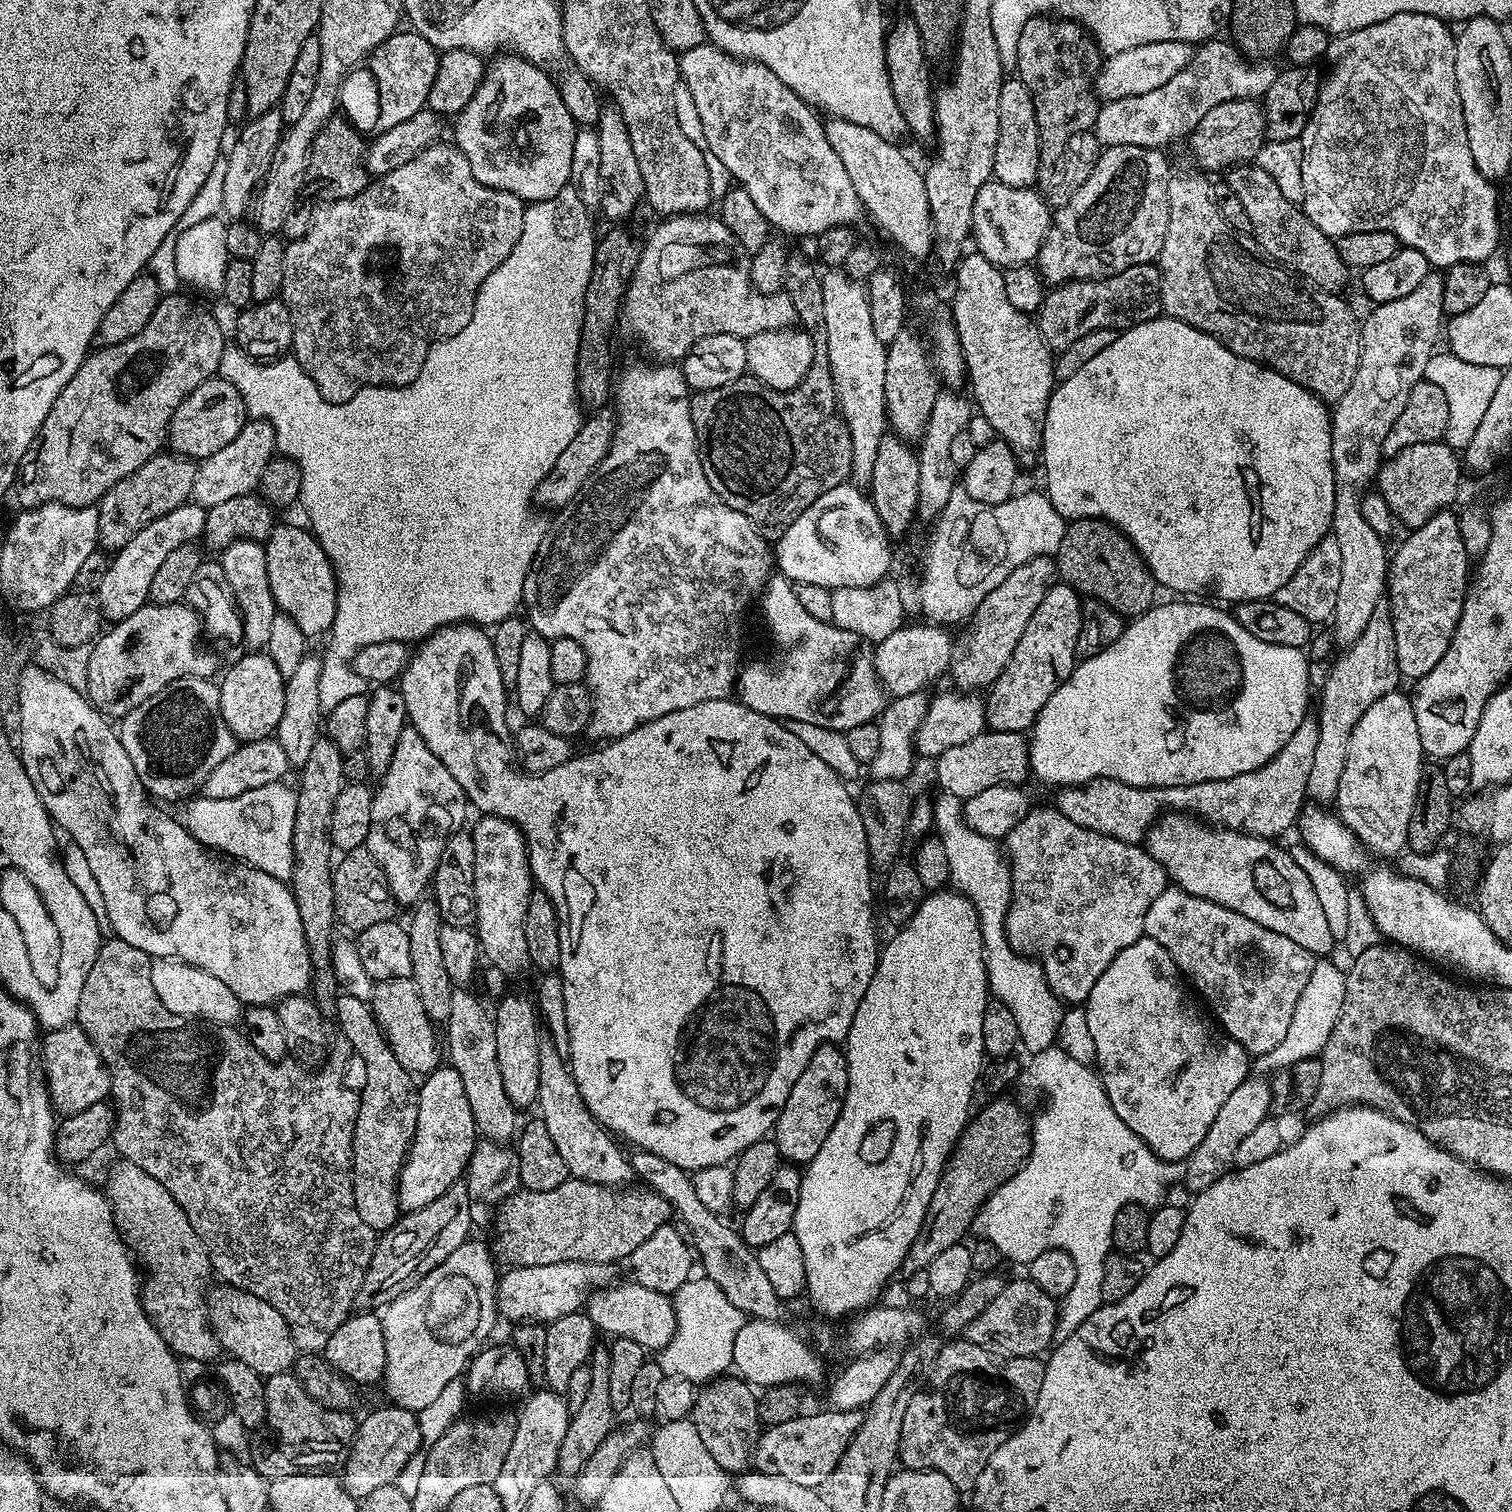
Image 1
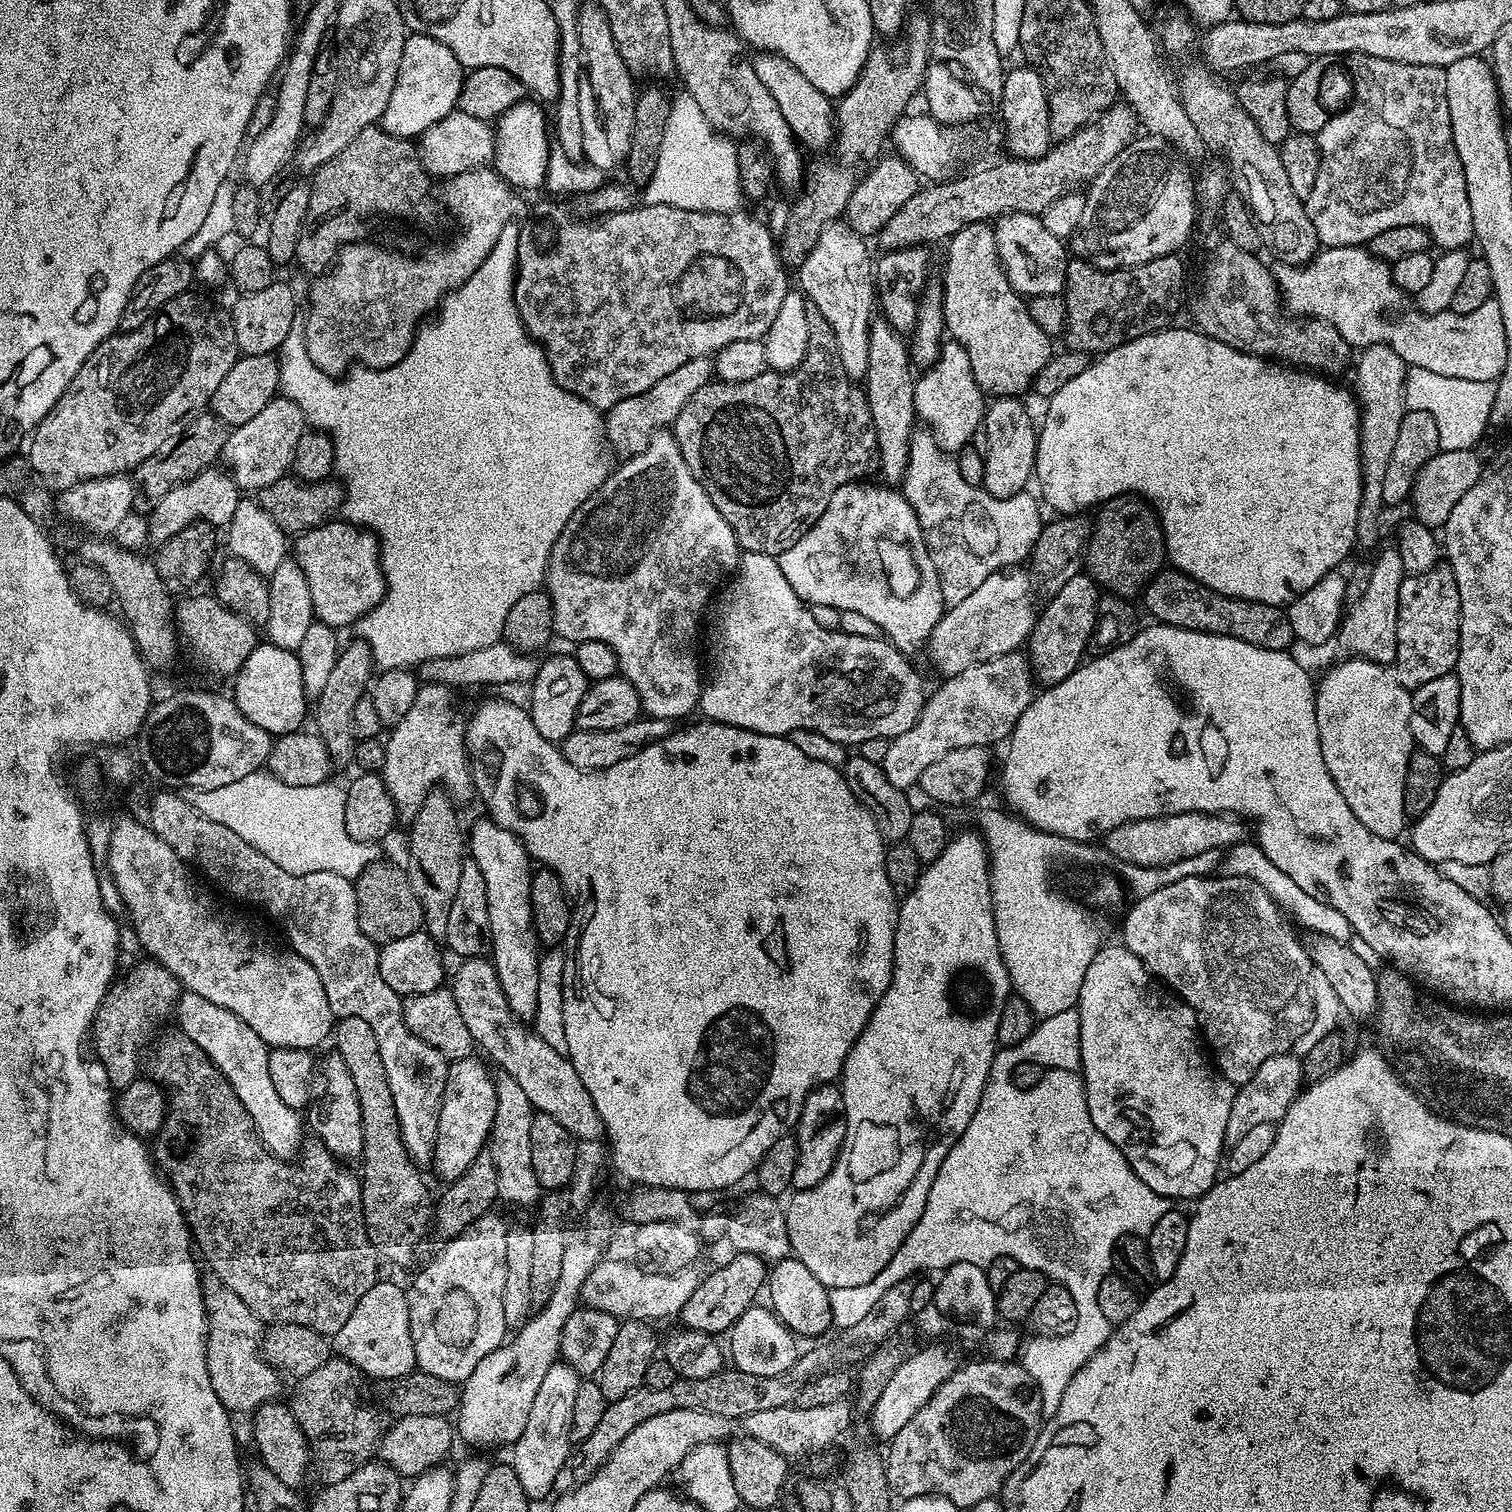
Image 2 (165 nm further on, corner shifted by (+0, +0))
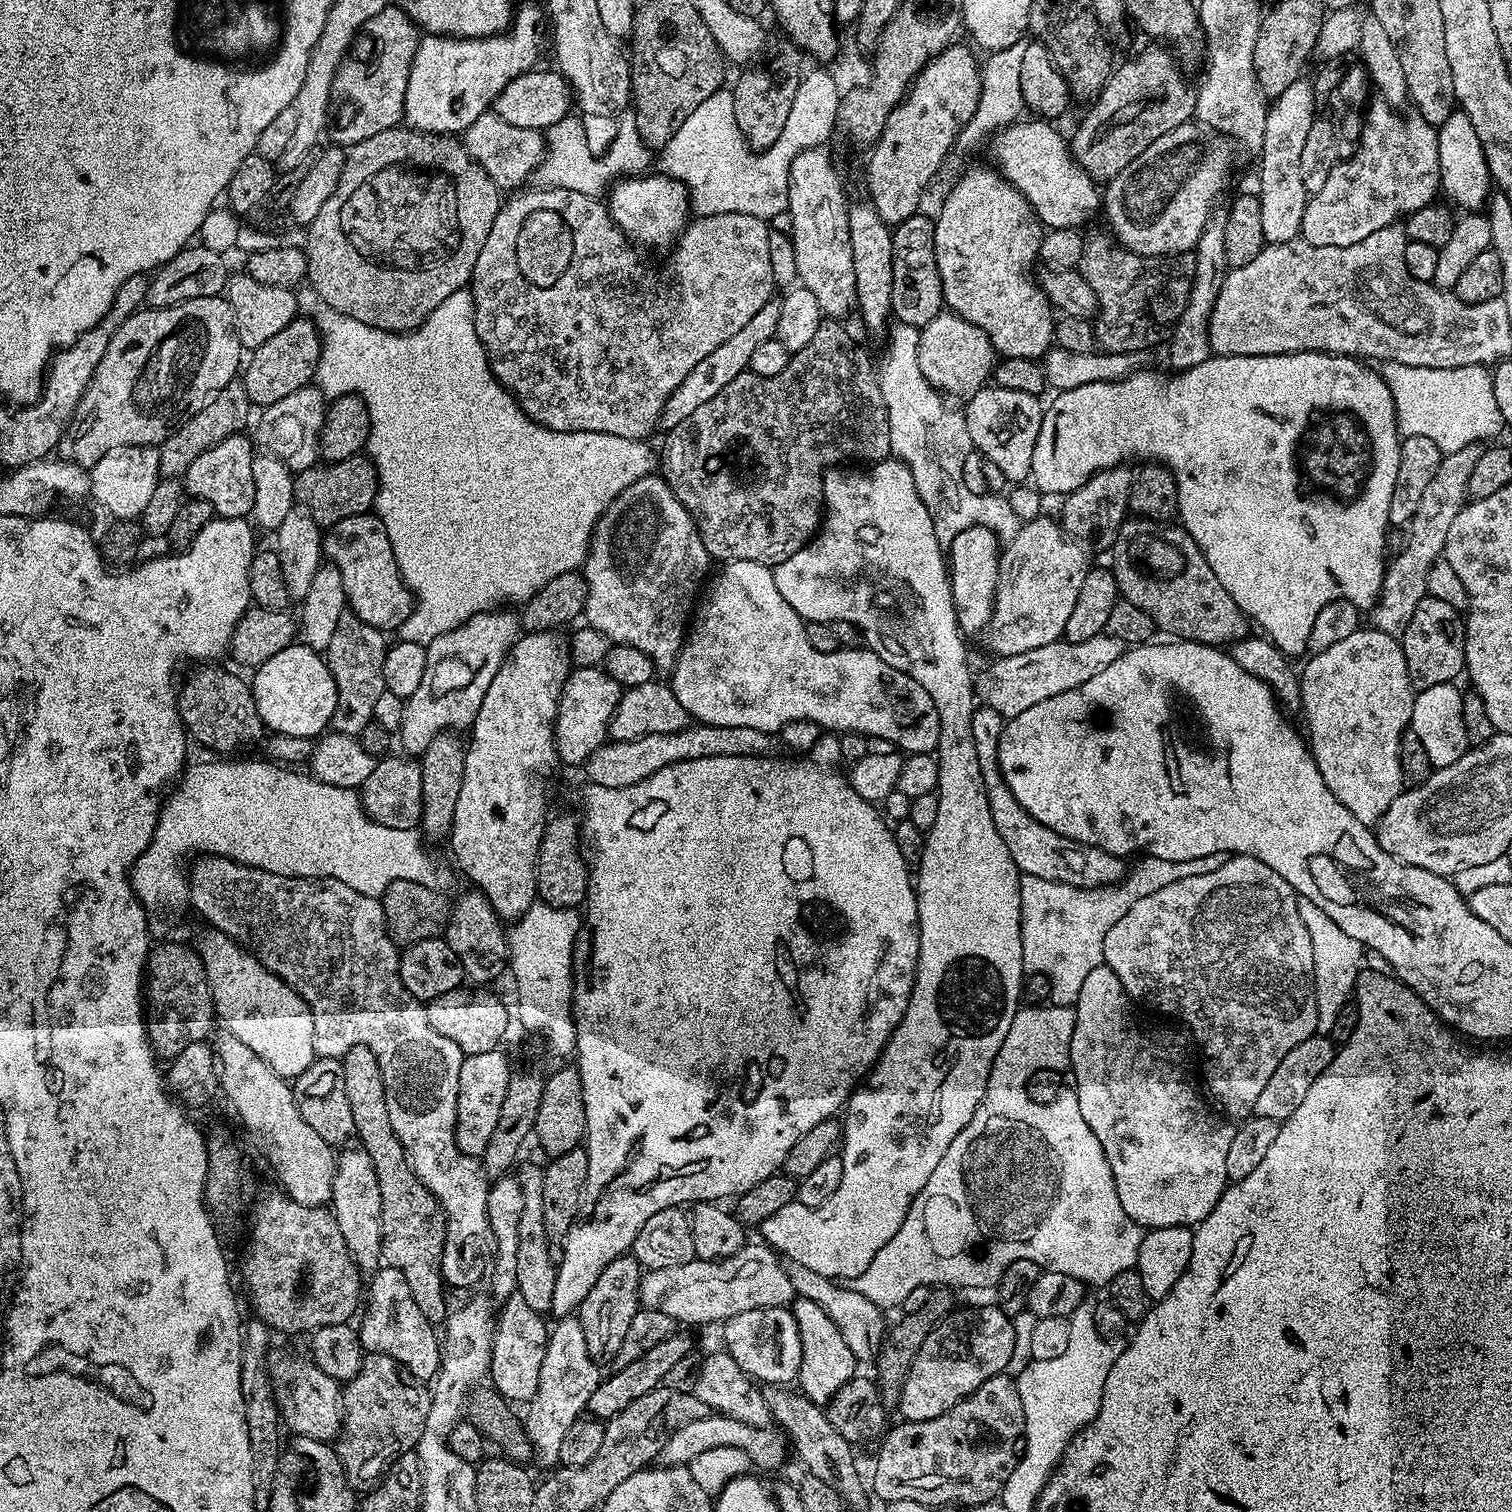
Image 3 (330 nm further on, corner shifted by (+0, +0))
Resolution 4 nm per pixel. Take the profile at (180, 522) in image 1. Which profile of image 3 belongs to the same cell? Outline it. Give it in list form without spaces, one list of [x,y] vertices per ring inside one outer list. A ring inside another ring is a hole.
[[[237,434],[222,438],[222,442],[218,442],[218,446],[210,446],[206,454],[198,454],[198,458],[190,462],[190,470],[186,470],[182,477],[183,491],[189,497],[210,502],[217,517],[229,516],[238,520],[247,517],[254,506],[254,444],[246,437]]]

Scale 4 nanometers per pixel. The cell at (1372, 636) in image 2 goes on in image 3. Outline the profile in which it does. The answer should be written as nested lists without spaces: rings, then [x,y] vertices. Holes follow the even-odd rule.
[[[1471,444],[1462,450],[1441,455],[1438,470],[1434,470],[1434,478],[1430,478],[1425,492],[1422,493],[1422,503],[1406,526],[1408,545],[1393,560],[1391,557],[1387,561],[1380,596],[1370,609],[1371,627],[1382,630],[1382,634],[1403,637],[1406,626],[1410,626],[1410,618],[1414,618],[1418,602],[1422,602],[1422,598],[1428,595],[1426,574],[1430,574],[1430,566],[1434,566],[1434,562],[1444,555],[1446,534],[1469,499],[1470,474],[1474,474],[1474,466],[1478,466],[1481,451],[1480,444]]]

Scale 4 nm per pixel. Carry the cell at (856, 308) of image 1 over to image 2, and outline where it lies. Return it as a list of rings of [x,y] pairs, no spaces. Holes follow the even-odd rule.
[[[830,222],[822,230],[818,242],[814,242],[814,250],[798,266],[800,272],[799,291],[814,305],[822,310],[822,318],[830,322],[830,330],[834,330],[834,338],[838,338],[838,354],[842,358],[842,366],[846,374],[857,382],[863,381],[868,369],[868,351],[870,350],[870,334],[868,328],[874,319],[874,305],[877,303],[874,287],[874,268],[868,264],[868,244],[865,237],[859,236],[847,222]]]

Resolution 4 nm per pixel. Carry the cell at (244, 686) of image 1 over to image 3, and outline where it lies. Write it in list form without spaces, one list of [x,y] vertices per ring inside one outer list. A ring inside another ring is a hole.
[[[302,642],[278,650],[274,658],[262,662],[251,677],[254,702],[265,729],[298,738],[316,738],[331,725],[338,702],[336,680],[328,669],[327,659]]]

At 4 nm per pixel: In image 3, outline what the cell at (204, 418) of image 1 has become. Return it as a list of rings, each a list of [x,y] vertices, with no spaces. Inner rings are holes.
[[[297,318],[290,322],[290,326],[286,326],[286,330],[262,342],[262,346],[254,349],[251,356],[252,361],[249,364],[247,361],[243,369],[242,383],[253,405],[267,406],[313,383],[320,357],[320,333],[311,319]]]

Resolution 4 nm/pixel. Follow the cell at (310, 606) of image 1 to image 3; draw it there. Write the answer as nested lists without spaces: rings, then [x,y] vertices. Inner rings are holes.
[[[365,514],[354,518],[342,518],[323,533],[324,554],[327,563],[332,564],[342,574],[347,607],[362,622],[380,629],[385,634],[395,633],[410,618],[414,597],[404,585],[390,538],[386,538],[386,526],[380,517]]]

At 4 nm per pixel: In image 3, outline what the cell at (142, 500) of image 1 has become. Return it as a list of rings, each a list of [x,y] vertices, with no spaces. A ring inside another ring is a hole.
[[[239,379],[231,380],[225,388],[218,390],[218,394],[214,394],[214,398],[210,398],[210,402],[206,402],[206,406],[202,406],[202,410],[198,410],[198,414],[185,420],[159,445],[161,477],[182,478],[186,470],[190,470],[190,462],[194,462],[198,454],[206,454],[210,446],[218,446],[222,438],[243,433],[244,423],[248,420],[248,408],[250,409],[250,401],[243,383]]]

